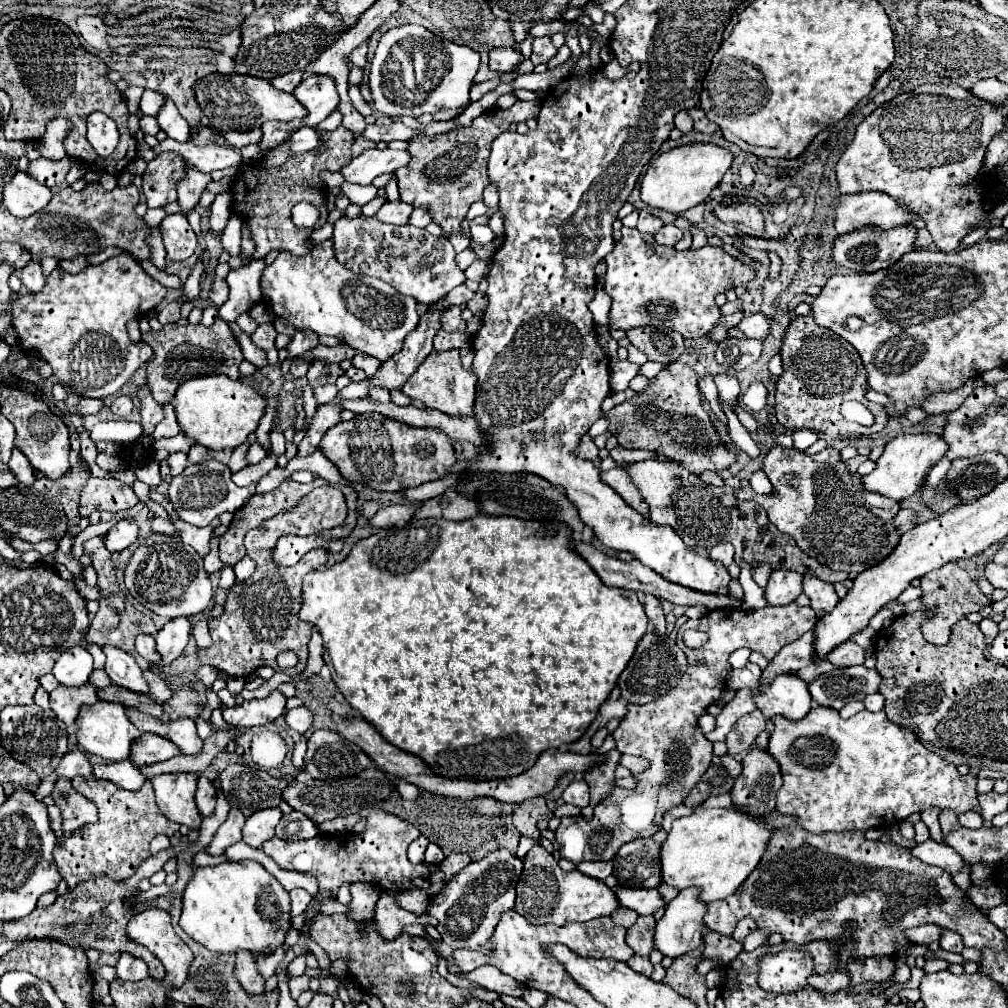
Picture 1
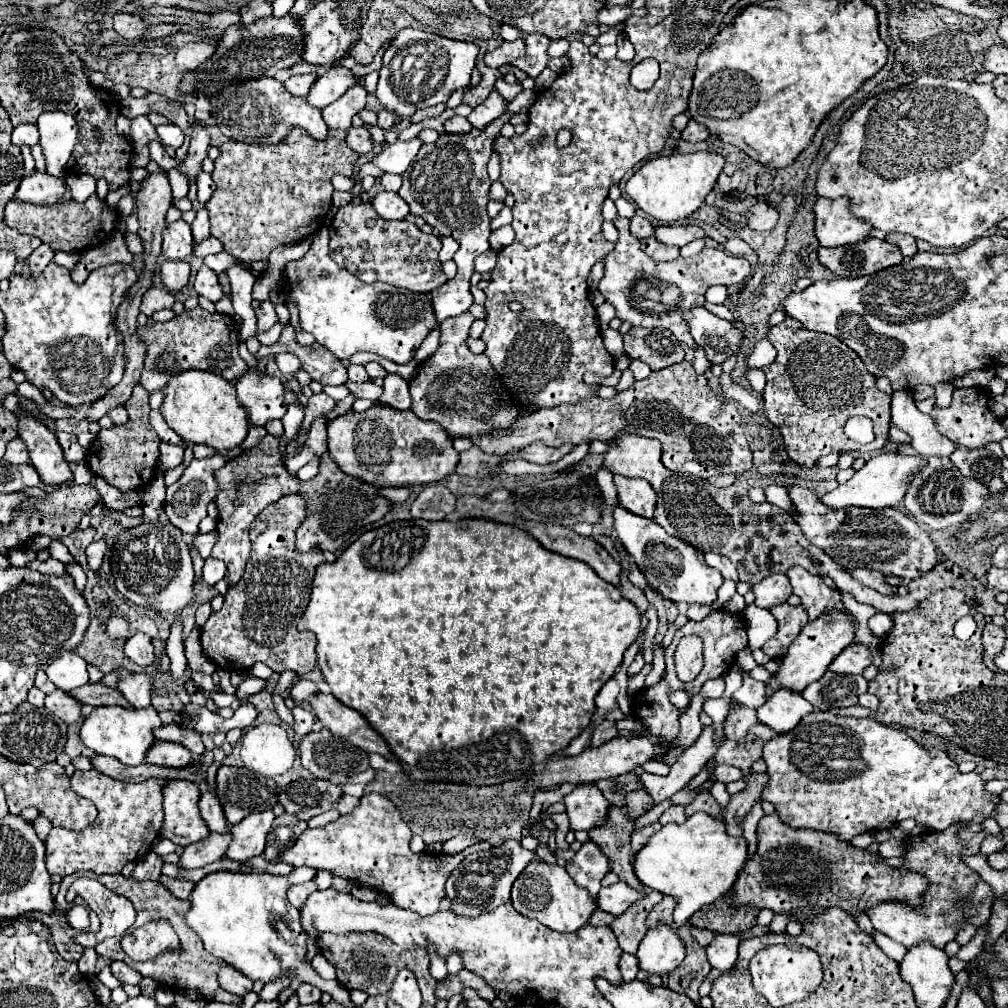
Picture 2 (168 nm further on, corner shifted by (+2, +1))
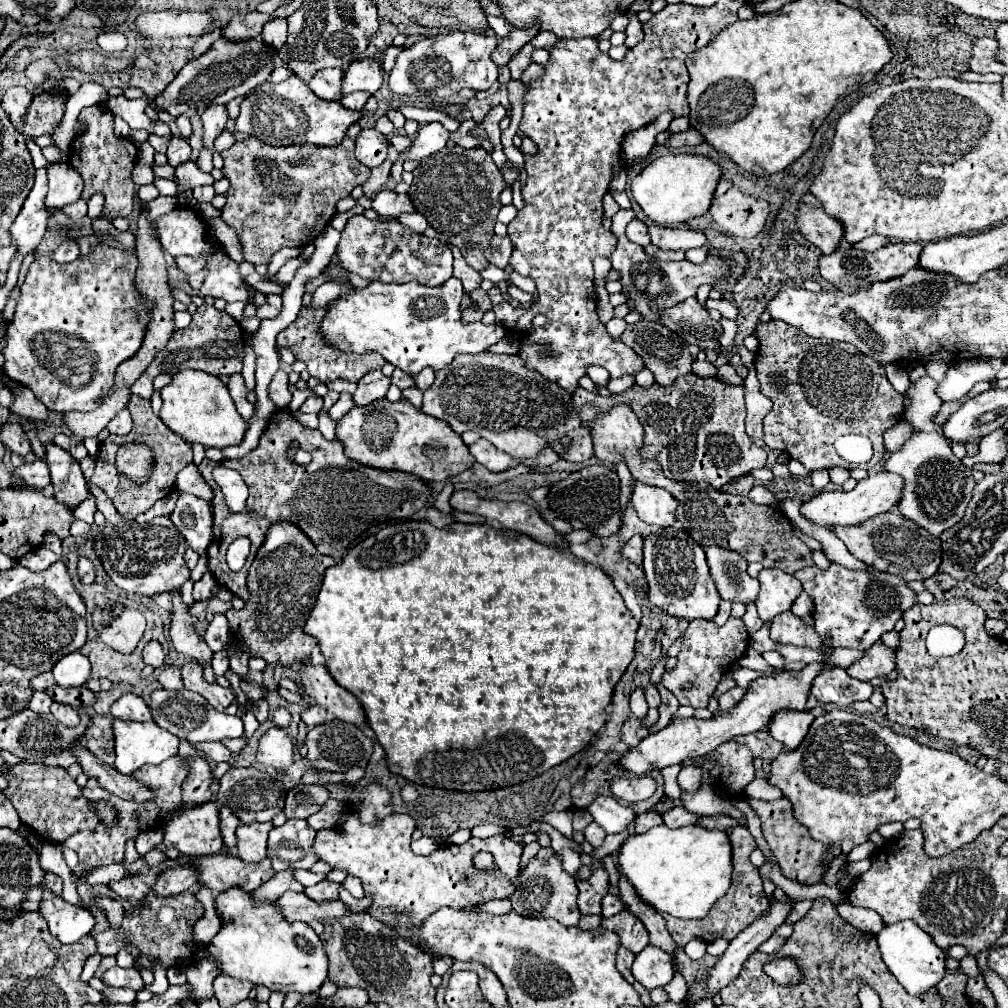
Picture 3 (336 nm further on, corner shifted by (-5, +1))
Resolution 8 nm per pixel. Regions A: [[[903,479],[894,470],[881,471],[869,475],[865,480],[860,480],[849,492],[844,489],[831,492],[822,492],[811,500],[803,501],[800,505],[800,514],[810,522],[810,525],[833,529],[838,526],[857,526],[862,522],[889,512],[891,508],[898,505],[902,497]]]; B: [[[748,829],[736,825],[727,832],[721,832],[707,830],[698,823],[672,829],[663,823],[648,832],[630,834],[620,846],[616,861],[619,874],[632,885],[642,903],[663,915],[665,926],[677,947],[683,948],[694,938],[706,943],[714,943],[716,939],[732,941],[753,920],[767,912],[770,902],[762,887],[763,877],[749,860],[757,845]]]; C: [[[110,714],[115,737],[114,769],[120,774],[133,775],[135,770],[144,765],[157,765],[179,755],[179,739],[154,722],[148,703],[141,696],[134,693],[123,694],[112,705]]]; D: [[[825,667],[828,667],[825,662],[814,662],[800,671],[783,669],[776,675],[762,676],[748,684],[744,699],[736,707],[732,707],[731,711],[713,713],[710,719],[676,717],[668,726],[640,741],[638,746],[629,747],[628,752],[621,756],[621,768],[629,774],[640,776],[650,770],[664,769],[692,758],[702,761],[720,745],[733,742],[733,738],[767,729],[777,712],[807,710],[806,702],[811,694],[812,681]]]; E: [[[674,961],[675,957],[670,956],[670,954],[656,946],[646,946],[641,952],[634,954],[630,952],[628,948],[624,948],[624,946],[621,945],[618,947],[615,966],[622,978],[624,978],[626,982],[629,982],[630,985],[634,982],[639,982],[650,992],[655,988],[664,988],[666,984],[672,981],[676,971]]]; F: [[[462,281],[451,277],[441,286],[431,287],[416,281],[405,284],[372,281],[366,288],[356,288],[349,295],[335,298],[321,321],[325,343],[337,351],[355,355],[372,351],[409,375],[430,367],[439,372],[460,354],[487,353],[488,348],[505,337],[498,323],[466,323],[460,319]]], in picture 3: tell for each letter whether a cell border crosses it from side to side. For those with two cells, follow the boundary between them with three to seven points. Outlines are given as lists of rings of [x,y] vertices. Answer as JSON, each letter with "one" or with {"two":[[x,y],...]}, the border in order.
{"A":"one","B":{"two":[[727,832],[731,848],[730,886],[727,890],[701,918],[662,914]]},"C":{"two":[[113,719],[136,721],[153,719]]},"D":"one","E":{"two":[[635,954],[629,967],[629,972],[635,981]]},"F":"one"}

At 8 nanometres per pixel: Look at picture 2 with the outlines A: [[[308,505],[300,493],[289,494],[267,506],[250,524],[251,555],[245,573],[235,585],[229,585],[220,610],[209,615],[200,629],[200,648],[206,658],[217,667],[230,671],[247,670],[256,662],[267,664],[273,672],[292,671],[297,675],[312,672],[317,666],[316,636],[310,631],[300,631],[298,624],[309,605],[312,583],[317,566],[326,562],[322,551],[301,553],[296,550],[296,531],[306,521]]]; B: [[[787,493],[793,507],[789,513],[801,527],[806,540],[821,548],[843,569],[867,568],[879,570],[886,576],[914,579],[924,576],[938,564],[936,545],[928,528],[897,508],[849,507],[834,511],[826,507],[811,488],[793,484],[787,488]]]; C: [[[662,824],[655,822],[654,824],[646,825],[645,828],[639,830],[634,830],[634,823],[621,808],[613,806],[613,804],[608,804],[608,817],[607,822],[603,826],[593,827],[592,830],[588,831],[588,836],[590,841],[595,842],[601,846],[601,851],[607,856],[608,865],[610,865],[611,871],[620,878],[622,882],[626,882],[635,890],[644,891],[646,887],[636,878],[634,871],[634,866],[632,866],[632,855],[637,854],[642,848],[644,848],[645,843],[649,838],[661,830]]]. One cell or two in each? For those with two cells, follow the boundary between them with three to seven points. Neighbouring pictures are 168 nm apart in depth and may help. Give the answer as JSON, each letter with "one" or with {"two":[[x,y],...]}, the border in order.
{"A":"one","B":"one","C":{"two":[[635,830],[629,836],[629,847],[632,854]]}}

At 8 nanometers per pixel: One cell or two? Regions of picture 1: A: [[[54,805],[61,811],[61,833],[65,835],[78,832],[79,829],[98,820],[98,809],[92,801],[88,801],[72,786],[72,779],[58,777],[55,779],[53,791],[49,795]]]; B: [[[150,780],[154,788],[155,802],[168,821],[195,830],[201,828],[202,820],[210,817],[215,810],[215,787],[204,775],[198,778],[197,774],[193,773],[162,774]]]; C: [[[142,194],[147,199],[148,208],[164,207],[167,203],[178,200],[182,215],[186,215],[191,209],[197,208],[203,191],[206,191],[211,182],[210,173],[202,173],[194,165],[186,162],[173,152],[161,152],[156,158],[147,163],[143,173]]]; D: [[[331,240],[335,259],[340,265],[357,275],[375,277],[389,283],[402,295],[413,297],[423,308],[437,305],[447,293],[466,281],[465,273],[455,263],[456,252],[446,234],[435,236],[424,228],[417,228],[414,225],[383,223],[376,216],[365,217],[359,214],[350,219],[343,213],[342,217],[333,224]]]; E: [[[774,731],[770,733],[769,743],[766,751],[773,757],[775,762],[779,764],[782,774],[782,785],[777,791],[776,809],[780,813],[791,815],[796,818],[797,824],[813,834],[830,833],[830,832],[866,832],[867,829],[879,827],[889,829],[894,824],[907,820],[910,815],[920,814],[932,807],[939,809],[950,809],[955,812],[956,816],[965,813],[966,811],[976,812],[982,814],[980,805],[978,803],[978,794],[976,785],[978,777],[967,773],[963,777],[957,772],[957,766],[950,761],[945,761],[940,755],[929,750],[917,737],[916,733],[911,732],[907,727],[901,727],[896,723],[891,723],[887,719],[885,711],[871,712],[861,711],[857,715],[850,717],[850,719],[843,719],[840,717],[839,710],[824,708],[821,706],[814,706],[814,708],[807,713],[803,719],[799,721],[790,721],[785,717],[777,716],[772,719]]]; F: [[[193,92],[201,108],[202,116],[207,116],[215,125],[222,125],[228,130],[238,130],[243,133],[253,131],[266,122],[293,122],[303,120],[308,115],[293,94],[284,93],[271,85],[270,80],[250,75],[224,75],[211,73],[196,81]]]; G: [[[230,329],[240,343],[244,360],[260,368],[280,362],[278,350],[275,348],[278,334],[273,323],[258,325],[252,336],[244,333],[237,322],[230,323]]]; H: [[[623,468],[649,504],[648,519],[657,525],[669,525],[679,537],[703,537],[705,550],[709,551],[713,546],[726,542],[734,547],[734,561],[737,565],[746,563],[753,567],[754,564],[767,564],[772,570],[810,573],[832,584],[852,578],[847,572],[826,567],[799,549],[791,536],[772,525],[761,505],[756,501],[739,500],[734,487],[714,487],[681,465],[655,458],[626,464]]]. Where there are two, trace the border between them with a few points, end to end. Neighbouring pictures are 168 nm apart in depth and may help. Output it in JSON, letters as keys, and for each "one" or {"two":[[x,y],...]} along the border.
{"A":"one","B":{"two":[[198,778],[193,800],[203,818]]},"C":{"two":[[186,164],[183,167],[183,176],[175,183],[175,195],[178,199]]},"D":"one","E":"one","F":"one","G":{"two":[[251,336],[252,342],[266,352],[268,363]]},"H":"one"}

